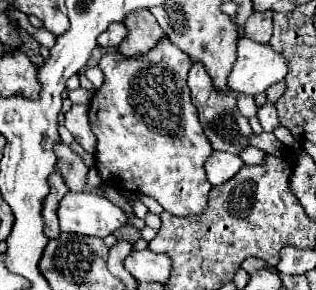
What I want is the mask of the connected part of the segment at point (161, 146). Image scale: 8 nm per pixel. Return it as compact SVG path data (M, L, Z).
M164 40L160 42L160 46L152 48L148 54L140 56L140 58L124 58L116 52L112 54L106 54L102 56L100 60L100 70L104 72L104 84L102 88L98 88L92 96L92 102L90 102L90 126L92 126L92 132L98 140L96 144L96 170L100 172L100 178L104 184L116 188L116 190L128 190L128 192L140 192L140 194L146 194L146 196L152 196L166 212L174 214L174 216L194 216L194 214L200 214L208 208L208 194L212 190L212 184L208 182L206 178L206 172L204 172L204 162L208 160L208 156L214 152L208 136L204 134L204 128L198 120L198 110L196 106L192 104L192 98L190 98L190 90L188 90L188 84L186 84L186 76L188 76L188 70L190 70L190 58L188 54L184 54L178 46L174 46L172 42Z

